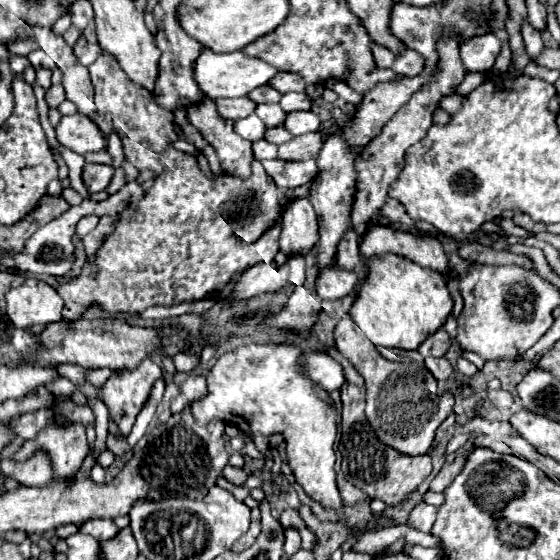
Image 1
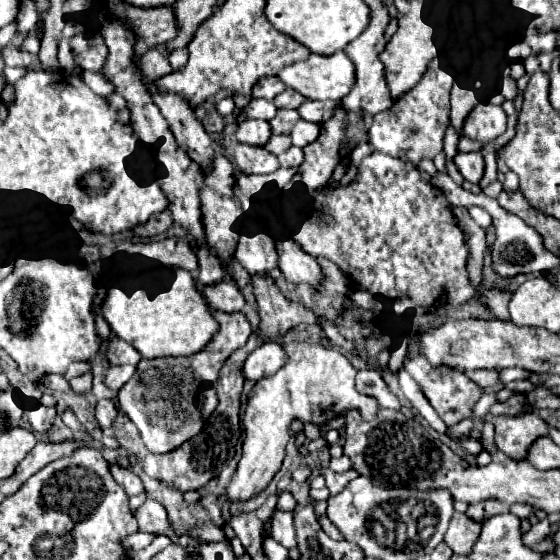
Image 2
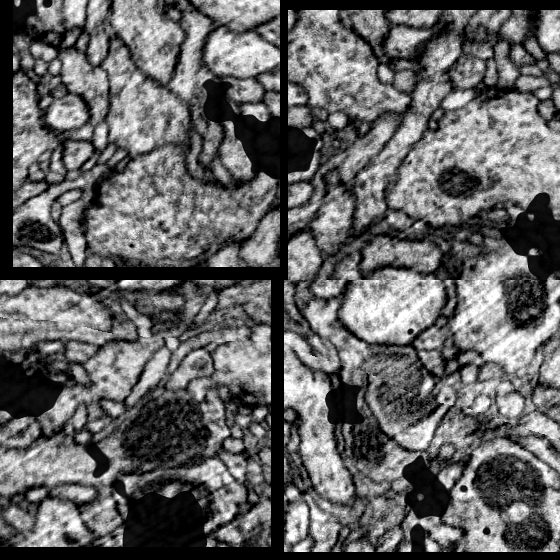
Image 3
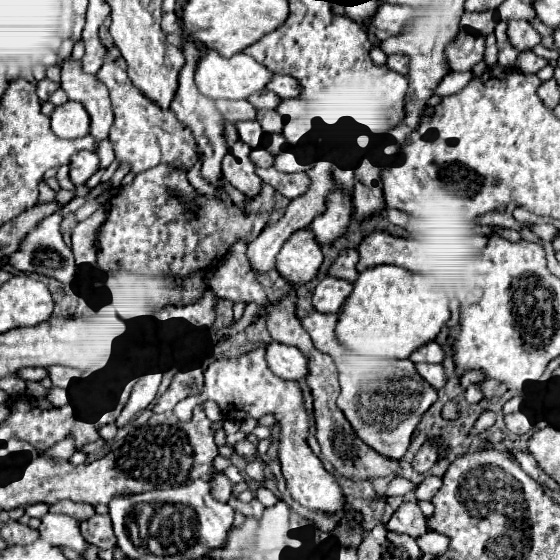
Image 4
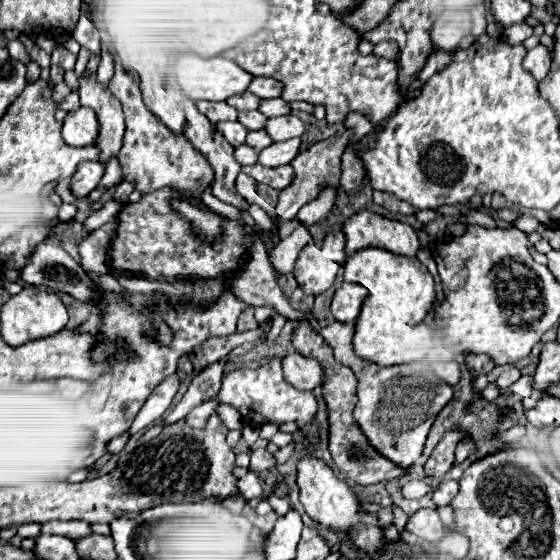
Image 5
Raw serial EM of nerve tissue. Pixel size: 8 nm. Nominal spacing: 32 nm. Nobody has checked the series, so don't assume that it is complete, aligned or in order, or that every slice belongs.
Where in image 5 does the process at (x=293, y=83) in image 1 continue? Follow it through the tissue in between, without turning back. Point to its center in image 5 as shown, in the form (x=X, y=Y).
(x=267, y=88)

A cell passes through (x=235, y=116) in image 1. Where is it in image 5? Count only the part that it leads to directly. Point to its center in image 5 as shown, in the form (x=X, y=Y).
(x=217, y=112)

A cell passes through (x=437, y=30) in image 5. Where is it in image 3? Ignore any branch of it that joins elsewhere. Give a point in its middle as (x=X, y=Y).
(x=468, y=72)

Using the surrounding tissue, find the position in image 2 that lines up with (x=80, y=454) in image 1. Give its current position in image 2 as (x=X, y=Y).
(x=502, y=443)

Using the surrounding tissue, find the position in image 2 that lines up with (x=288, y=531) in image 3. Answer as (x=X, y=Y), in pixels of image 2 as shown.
(x=294, y=538)

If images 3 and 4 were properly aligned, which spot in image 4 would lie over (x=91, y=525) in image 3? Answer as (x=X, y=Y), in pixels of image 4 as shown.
(x=89, y=541)

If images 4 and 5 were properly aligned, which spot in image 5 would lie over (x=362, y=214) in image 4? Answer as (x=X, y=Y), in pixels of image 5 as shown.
(x=350, y=197)

